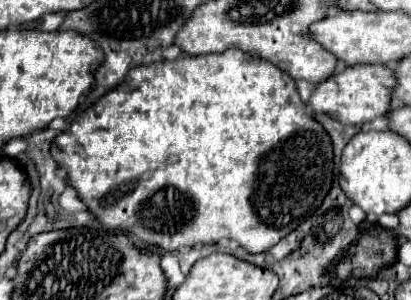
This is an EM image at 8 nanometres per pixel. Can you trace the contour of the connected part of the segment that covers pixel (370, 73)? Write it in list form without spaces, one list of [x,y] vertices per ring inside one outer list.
[[[355,65],[319,83],[311,95],[309,105],[315,113],[329,113],[329,117],[339,123],[363,125],[367,121],[373,121],[375,117],[385,117],[391,111],[391,93],[395,85],[395,73],[387,65]]]

